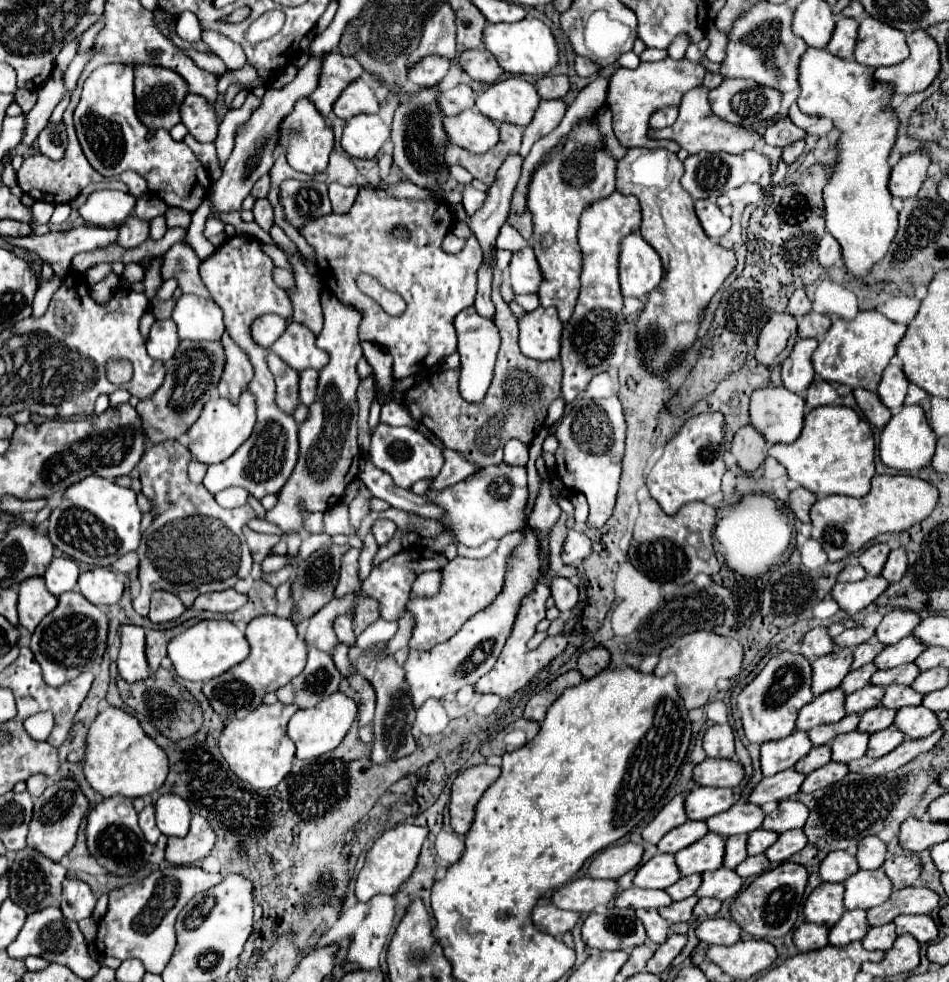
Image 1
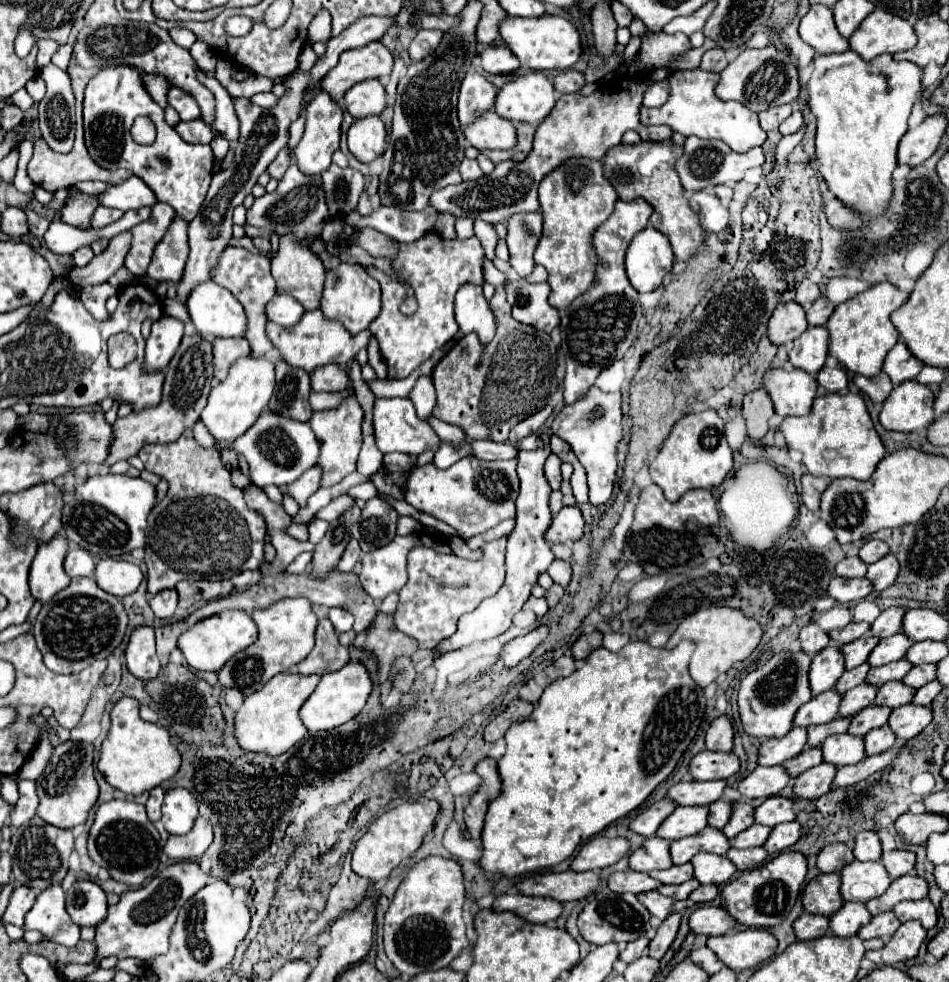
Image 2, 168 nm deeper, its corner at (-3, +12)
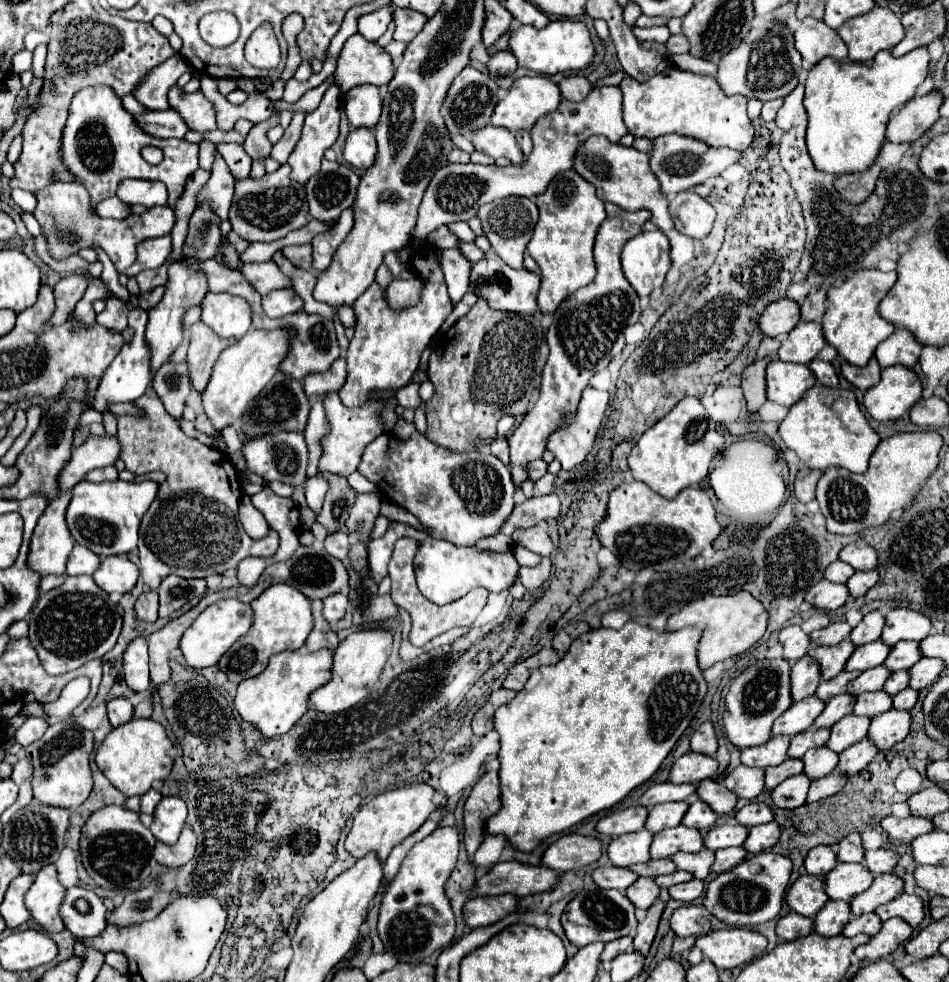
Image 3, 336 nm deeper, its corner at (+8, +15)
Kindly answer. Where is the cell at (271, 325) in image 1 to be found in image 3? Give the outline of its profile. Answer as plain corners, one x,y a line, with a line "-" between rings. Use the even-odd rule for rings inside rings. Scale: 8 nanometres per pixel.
279,288
263,296
263,310
269,318
283,318
303,310
303,300
295,294
293,288

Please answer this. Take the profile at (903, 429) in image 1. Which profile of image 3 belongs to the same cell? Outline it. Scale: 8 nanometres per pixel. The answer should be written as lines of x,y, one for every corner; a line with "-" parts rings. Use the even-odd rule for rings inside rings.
889,366
881,370
881,380
865,392
867,412
879,420
897,420
909,412
909,408
921,398
919,376
905,366

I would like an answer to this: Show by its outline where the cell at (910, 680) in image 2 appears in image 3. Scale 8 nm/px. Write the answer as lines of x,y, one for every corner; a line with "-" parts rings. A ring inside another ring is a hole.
903,670
903,672
893,672
893,674
889,676
889,680
885,682
883,692
887,692
889,696
895,696
897,692
901,692
901,690
907,688
907,686
909,686
909,672
907,672
907,670

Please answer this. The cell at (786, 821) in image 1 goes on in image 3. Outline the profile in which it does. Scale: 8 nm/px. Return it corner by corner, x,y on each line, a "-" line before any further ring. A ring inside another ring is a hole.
747,804
735,814
735,820
737,820
737,824
751,828
751,826
759,826
759,824
771,822
773,820
773,812
765,804

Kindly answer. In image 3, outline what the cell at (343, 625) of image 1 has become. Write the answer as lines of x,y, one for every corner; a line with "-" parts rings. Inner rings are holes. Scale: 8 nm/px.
343,592
331,594
327,598
323,598
323,616
327,618
327,622
337,622
343,618
345,608
347,608
347,596

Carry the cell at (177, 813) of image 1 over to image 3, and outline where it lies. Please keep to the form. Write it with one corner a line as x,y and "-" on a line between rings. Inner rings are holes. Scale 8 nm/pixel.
163,798
153,812
151,832
163,844
175,844
187,818
187,804
181,798

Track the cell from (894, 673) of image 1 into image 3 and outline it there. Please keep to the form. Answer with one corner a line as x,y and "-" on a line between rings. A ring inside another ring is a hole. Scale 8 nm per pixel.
883,666
869,668
869,670
861,672
853,682
849,682
845,692
851,696
859,696
863,692
877,692
883,688
883,684
889,676
891,676
891,672
887,672
887,668
883,668

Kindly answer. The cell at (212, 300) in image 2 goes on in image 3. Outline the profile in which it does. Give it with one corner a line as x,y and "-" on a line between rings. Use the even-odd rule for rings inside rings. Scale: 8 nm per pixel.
209,292
201,320
221,338
241,338
251,328
251,306
241,296

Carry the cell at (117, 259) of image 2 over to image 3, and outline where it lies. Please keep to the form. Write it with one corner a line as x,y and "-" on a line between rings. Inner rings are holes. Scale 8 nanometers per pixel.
69,274
69,276
61,278
53,288
55,312
47,320
47,324
51,324
51,326
65,324
67,318
73,314
75,304
83,298
85,290
87,290
87,276
85,274

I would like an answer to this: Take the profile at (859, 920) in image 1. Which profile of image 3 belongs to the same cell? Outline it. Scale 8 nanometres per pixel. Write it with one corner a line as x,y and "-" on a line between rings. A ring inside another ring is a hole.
829,900
825,908
813,918
813,930
819,936
837,936
851,918
851,908
843,900

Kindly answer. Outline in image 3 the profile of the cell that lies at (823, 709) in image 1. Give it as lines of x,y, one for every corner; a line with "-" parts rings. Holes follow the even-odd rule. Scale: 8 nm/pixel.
811,696
807,700
795,702
787,712
783,712
783,716
779,716
779,720
775,720
773,724
773,736
795,736
801,734
805,730
809,730
815,722
815,718
823,712
825,704
819,702
819,698

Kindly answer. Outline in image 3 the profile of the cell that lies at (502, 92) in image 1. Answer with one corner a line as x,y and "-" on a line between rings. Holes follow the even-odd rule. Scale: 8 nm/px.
525,76
515,80
509,94
499,100
491,124
511,132
531,130
541,116
555,112
559,104
561,92
553,80
545,76

